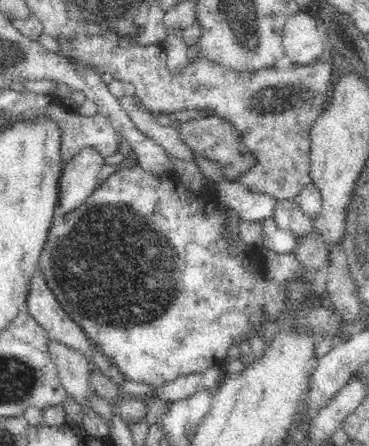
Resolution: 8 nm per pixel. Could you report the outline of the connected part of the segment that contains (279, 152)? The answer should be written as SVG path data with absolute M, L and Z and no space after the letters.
M82 32L72 40L56 40L62 55L81 59L96 65L100 72L110 73L120 81L128 81L135 86L134 97L138 104L160 118L169 113L184 110L208 110L209 116L216 116L231 123L241 137L241 142L252 152L256 163L233 181L240 182L254 193L267 193L277 200L294 200L303 187L311 181L311 135L310 130L316 118L324 112L328 95L332 90L332 62L316 59L306 65L294 64L288 69L274 66L252 72L236 72L220 66L218 62L206 58L194 58L186 64L184 71L172 74L168 70L167 52L162 44L119 45L117 36L91 36Z

